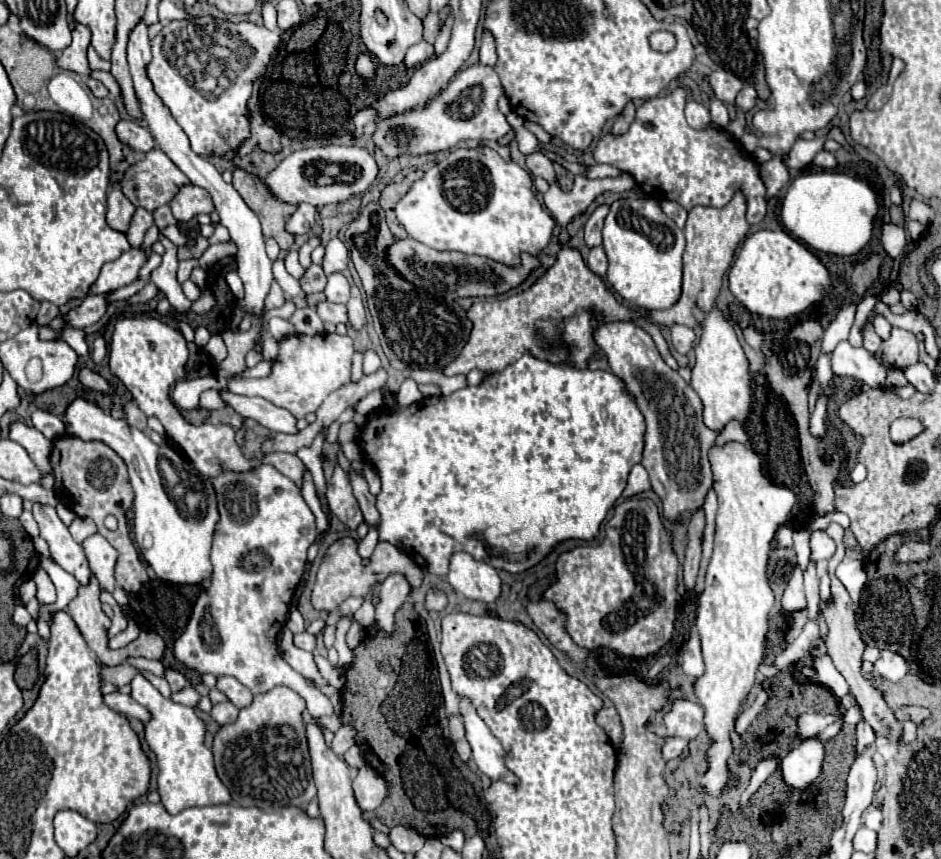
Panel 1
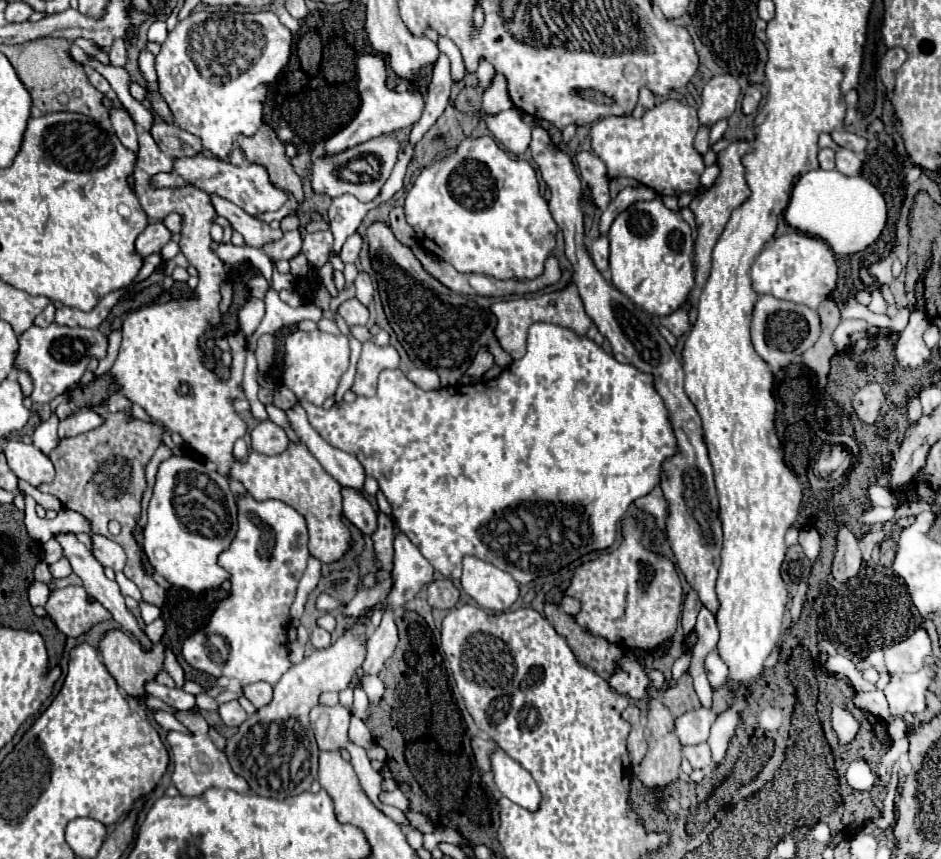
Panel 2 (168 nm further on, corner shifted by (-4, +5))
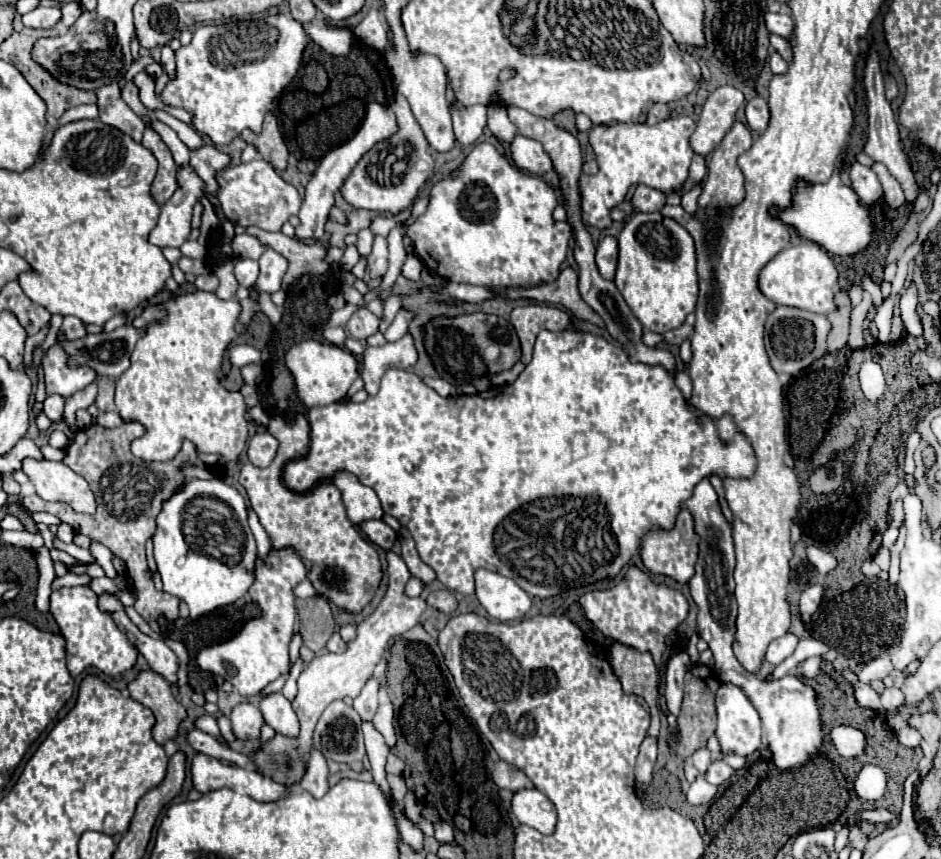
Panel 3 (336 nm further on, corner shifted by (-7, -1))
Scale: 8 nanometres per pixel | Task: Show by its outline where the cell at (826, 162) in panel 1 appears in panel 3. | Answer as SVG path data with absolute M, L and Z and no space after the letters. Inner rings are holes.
M853 163L851 169L849 169L849 175L851 175L851 181L853 181L853 189L857 191L857 195L869 203L869 205L875 205L881 197L883 197L883 189L881 189L881 183L877 179L877 175L861 165L861 163Z

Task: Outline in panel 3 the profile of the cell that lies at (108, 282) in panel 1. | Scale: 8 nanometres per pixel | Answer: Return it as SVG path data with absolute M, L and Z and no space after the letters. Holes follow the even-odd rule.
M191 165L177 167L177 183L177 191L161 207L159 221L149 235L157 247L181 247L189 239L193 207L205 197L205 181Z

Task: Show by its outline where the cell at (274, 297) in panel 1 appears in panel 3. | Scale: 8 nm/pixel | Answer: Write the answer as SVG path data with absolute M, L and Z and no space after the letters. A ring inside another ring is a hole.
M247 229L247 233L255 235L257 239L261 239L263 245L279 251L289 261L281 284L285 291L297 280L299 275L305 275L305 273L323 275L323 273L331 271L331 265L325 261L327 249L331 247L329 245L329 239L331 239L329 233L325 233L321 239L317 239L311 245L301 243L295 237L285 237L283 233L265 233L263 229Z

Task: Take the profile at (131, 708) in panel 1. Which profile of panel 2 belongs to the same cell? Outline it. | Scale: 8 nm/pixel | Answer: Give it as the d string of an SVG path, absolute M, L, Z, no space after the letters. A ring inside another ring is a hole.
M156 709L156 711L154 711L154 719L156 719L156 723L158 723L162 729L166 729L166 731L186 731L186 727L184 727L172 713L166 713L166 711Z

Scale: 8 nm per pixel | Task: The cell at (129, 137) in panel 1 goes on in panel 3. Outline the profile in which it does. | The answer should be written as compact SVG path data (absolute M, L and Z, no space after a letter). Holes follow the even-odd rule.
M205 145L191 153L191 161L193 161L193 167L197 169L197 173L201 173L201 179L207 183L211 195L217 195L217 191L219 191L217 173L231 165L231 157L217 151L213 145Z

